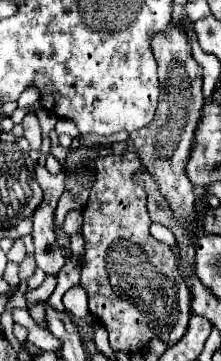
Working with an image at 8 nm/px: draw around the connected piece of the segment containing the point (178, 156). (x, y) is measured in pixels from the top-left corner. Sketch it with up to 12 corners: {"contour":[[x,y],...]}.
{"contour":[[180,25],[152,37],[156,115],[134,131],[142,165],[192,221],[184,167],[204,105],[200,65]]}

